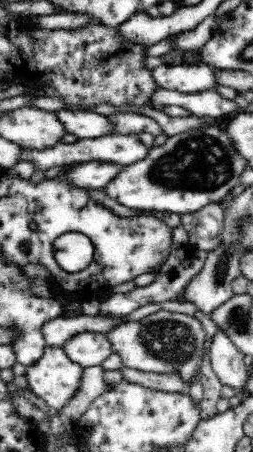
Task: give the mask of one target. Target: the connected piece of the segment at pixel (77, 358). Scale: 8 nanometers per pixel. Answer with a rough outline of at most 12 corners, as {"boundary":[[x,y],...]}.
{"boundary":[[83,331],[62,348],[72,362],[101,366],[113,353],[106,334]]}

